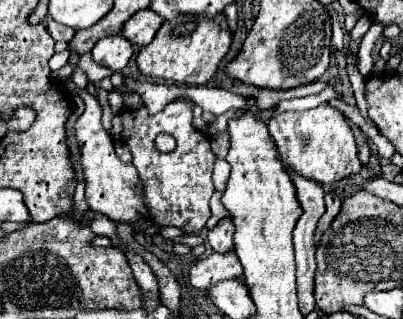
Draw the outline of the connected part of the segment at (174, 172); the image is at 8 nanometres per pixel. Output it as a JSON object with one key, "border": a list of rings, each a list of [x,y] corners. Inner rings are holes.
{"border":[[[176,99],[172,101],[170,105],[164,107],[164,111],[156,113],[156,115],[148,115],[148,109],[146,107],[140,107],[140,109],[126,109],[120,113],[122,117],[122,125],[124,125],[124,131],[122,131],[122,139],[130,145],[130,151],[132,151],[132,165],[138,169],[138,175],[142,179],[142,185],[144,185],[144,199],[152,211],[152,219],[154,219],[154,225],[158,227],[168,227],[168,225],[174,225],[174,227],[180,227],[186,235],[192,235],[192,233],[200,233],[204,227],[206,227],[206,221],[210,219],[210,197],[214,193],[214,185],[212,185],[212,167],[214,167],[214,153],[210,149],[210,141],[204,133],[200,133],[198,129],[192,127],[192,101],[190,99]],[[158,133],[170,133],[174,135],[176,139],[176,149],[172,153],[160,153],[156,147],[154,147],[154,139]]]}

